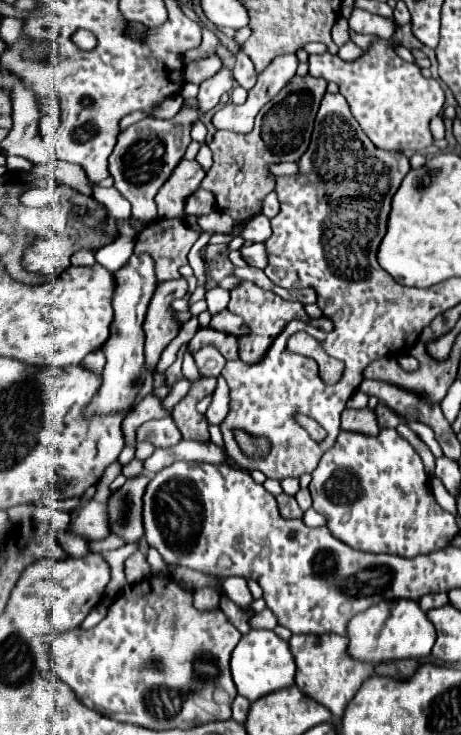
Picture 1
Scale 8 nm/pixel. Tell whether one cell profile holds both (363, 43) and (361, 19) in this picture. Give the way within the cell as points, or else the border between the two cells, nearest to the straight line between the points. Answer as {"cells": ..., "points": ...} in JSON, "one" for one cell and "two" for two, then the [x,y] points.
{"cells":"two","points":[[349,28],[353,29],[355,32],[358,32],[359,34],[374,34],[375,36],[381,38]]}

